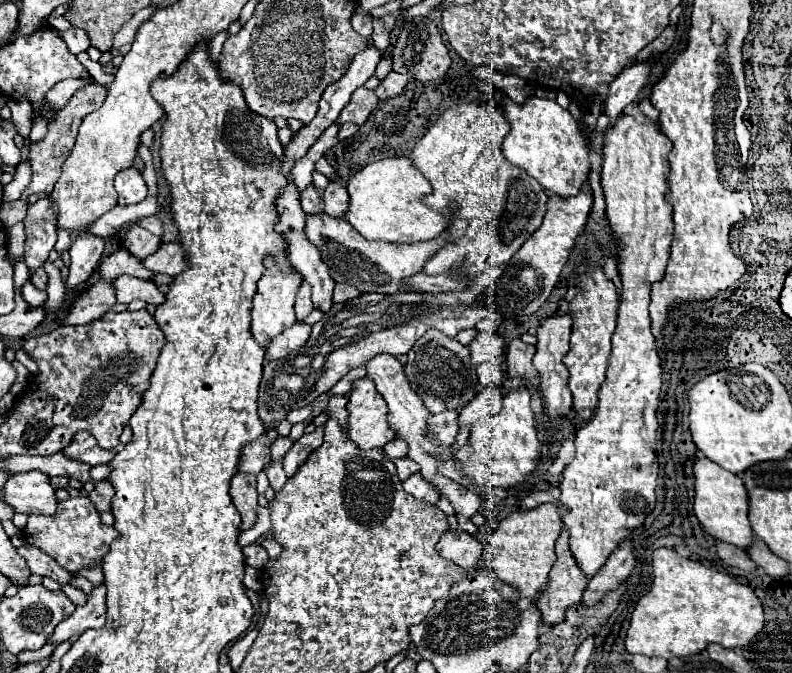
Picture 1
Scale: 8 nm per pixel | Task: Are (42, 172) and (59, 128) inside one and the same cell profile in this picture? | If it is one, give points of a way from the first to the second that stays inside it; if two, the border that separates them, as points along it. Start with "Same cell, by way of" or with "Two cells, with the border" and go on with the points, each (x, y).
Same cell, by way of (48, 146)

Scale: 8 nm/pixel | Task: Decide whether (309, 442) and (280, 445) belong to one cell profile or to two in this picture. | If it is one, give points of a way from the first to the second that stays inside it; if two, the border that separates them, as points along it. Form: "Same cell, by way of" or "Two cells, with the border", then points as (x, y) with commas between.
Two cells, with the border (282, 463), (285, 454), (287, 454), (287, 452), (291, 449), (291, 446), (293, 446), (294, 442)

